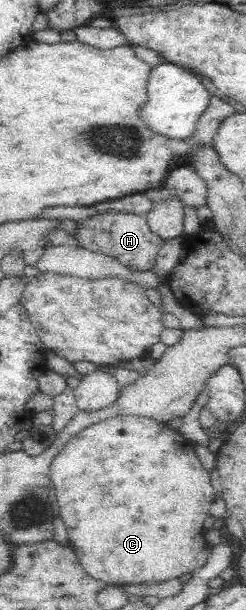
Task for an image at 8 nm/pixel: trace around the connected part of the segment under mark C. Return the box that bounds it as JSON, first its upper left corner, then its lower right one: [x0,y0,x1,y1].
[50,413,216,584]

